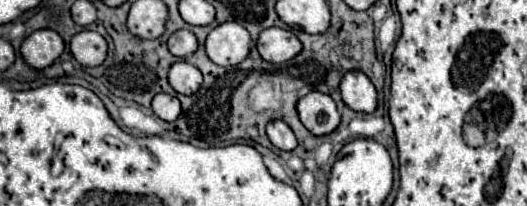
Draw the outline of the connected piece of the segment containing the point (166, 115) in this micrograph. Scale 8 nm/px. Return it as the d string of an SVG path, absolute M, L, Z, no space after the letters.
M156 94L154 100L152 100L152 112L160 120L174 122L180 116L180 112L182 112L180 100L176 96L170 96L170 94Z

